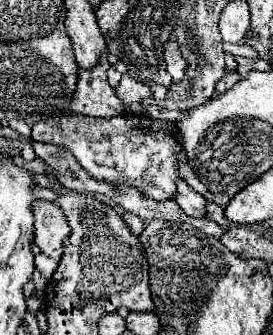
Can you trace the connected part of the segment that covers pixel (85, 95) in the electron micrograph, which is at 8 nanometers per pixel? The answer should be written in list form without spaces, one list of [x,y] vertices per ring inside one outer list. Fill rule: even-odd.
[[[105,48],[93,68],[79,68],[77,90],[71,100],[73,112],[101,118],[111,118],[123,112],[123,102],[117,98],[115,90],[107,82],[107,70],[111,68],[107,54],[109,50]]]

